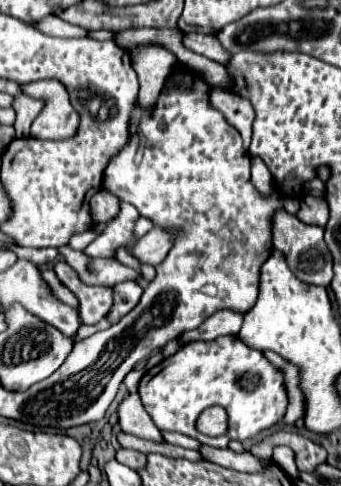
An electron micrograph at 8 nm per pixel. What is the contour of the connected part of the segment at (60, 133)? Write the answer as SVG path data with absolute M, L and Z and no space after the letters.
M38 80L22 86L22 90L44 102L42 112L32 122L32 138L40 140L64 140L76 134L78 114L70 106L68 92L58 80Z

